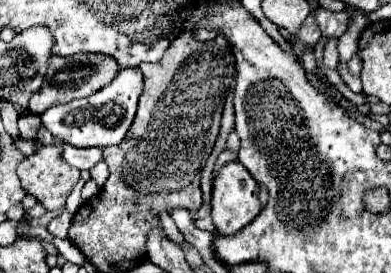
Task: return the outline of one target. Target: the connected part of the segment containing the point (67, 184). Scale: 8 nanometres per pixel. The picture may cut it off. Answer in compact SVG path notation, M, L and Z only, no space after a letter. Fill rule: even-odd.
M55 141L51 145L43 145L39 147L33 155L25 157L19 167L17 167L17 175L21 179L21 185L27 193L35 195L39 199L39 203L49 209L49 211L57 211L65 207L65 201L73 189L73 185L79 181L79 169L69 167L69 163L63 159L61 151L63 151L63 141Z

